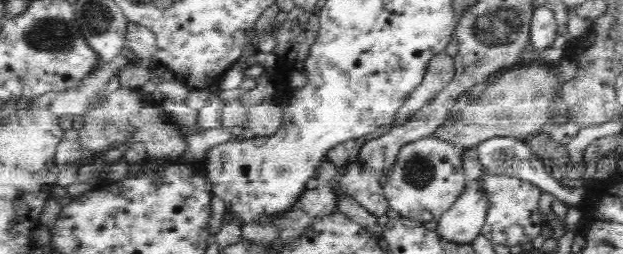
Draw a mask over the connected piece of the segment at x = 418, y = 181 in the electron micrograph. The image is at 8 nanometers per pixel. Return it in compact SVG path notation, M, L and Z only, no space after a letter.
M433 135L402 144L394 166L388 172L391 178L382 187L391 208L401 217L421 223L437 221L468 188L460 148Z

